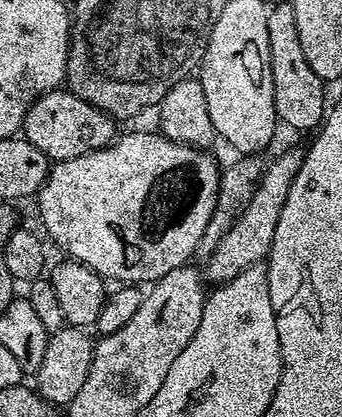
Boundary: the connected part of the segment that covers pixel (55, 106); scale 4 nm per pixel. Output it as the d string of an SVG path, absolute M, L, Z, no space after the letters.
M58 87L34 101L25 116L23 136L26 141L39 147L39 151L43 151L43 155L47 155L50 162L56 163L87 155L111 144L115 139L113 125L114 118L91 107L91 103L79 99L74 93L69 92L68 88Z

